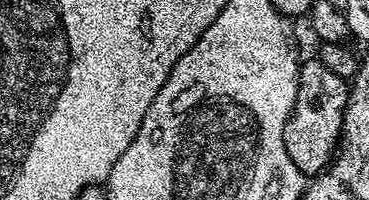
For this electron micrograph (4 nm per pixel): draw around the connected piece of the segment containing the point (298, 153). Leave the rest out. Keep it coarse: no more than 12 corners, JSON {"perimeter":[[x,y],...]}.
{"perimeter":[[299,65],[284,146],[317,176],[340,145],[347,79]]}

